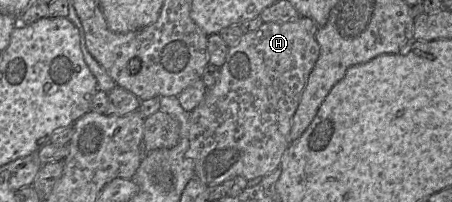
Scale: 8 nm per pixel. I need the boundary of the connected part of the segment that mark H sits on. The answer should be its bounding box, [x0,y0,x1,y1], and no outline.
[186,17,320,186]

